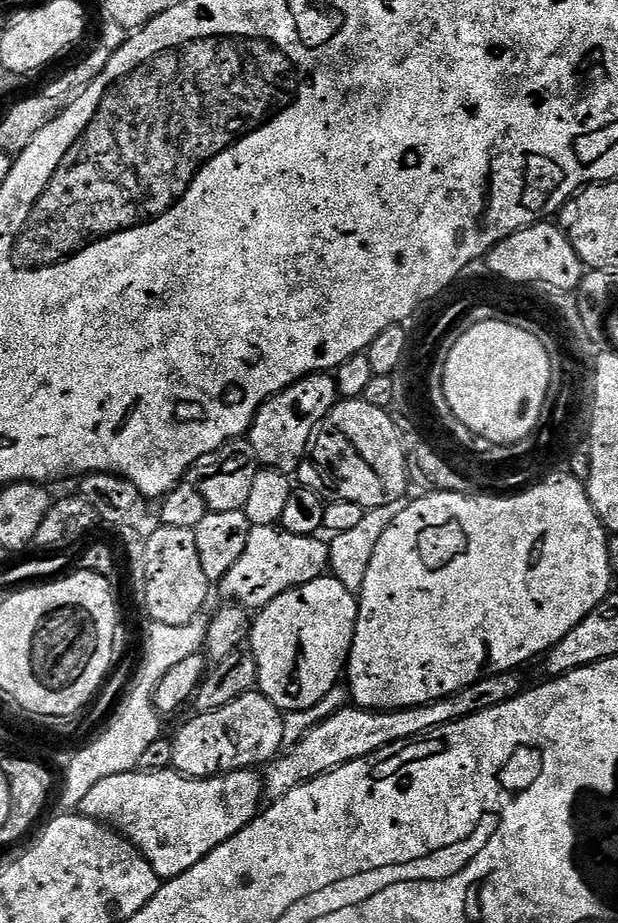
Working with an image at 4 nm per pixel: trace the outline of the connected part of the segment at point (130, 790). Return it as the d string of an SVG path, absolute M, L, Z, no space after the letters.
M169 767L152 772L133 770L122 774L110 774L110 778L102 778L102 782L98 782L98 786L94 786L87 792L86 798L82 798L79 811L83 815L89 816L90 819L99 820L100 823L106 824L109 828L119 832L125 840L130 841L148 859L150 866L154 866L154 870L160 875L161 881L165 881L173 880L175 876L180 876L186 870L190 870L190 866L194 866L199 860L206 858L206 854L213 852L219 844L226 842L231 836L242 831L261 811L262 803L260 804L260 799L263 801L265 796L261 773L250 768L243 768L237 772L223 772L221 776L201 776L197 778L195 776L183 776L181 772Z

